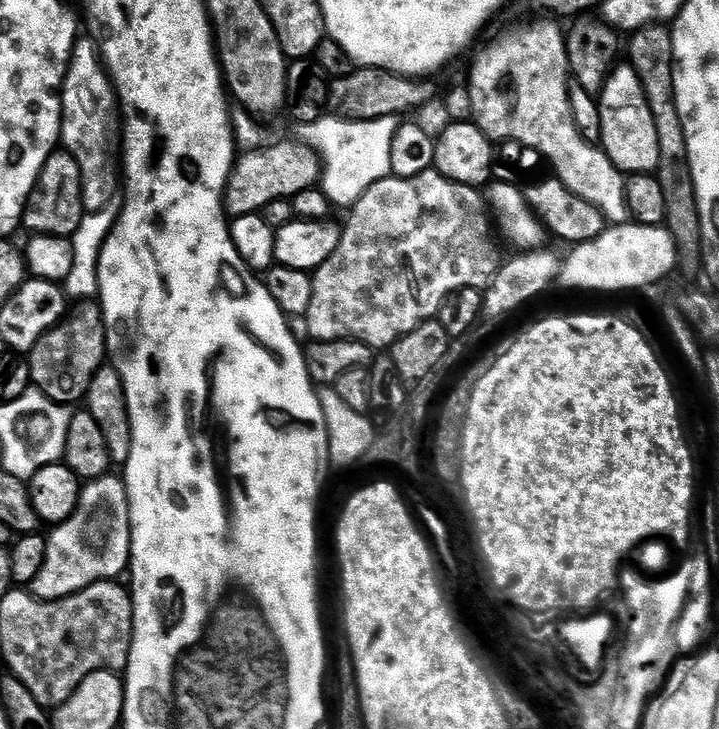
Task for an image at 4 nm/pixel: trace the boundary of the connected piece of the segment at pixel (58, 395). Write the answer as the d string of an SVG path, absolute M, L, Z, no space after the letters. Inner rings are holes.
M92 300L79 301L73 311L65 315L58 324L42 336L27 353L26 363L32 376L32 384L39 388L49 400L56 404L72 406L87 395L92 376L103 367L107 357L107 344L105 342L105 330L103 313L99 305Z

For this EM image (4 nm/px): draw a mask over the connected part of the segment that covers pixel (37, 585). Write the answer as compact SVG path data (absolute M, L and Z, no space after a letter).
M109 474L98 480L87 481L80 489L80 504L66 522L55 525L51 529L52 536L46 546L46 558L38 578L33 580L30 591L40 602L55 602L65 600L67 596L75 596L83 592L92 584L103 580L116 580L125 575L132 555L132 523L128 517L128 492L124 488L124 481L119 475Z

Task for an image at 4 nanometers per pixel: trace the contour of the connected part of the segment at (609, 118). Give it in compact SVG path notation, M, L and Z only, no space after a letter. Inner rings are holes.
M620 62L608 73L598 93L602 152L617 170L625 174L652 174L659 166L658 131L638 74L628 62Z

